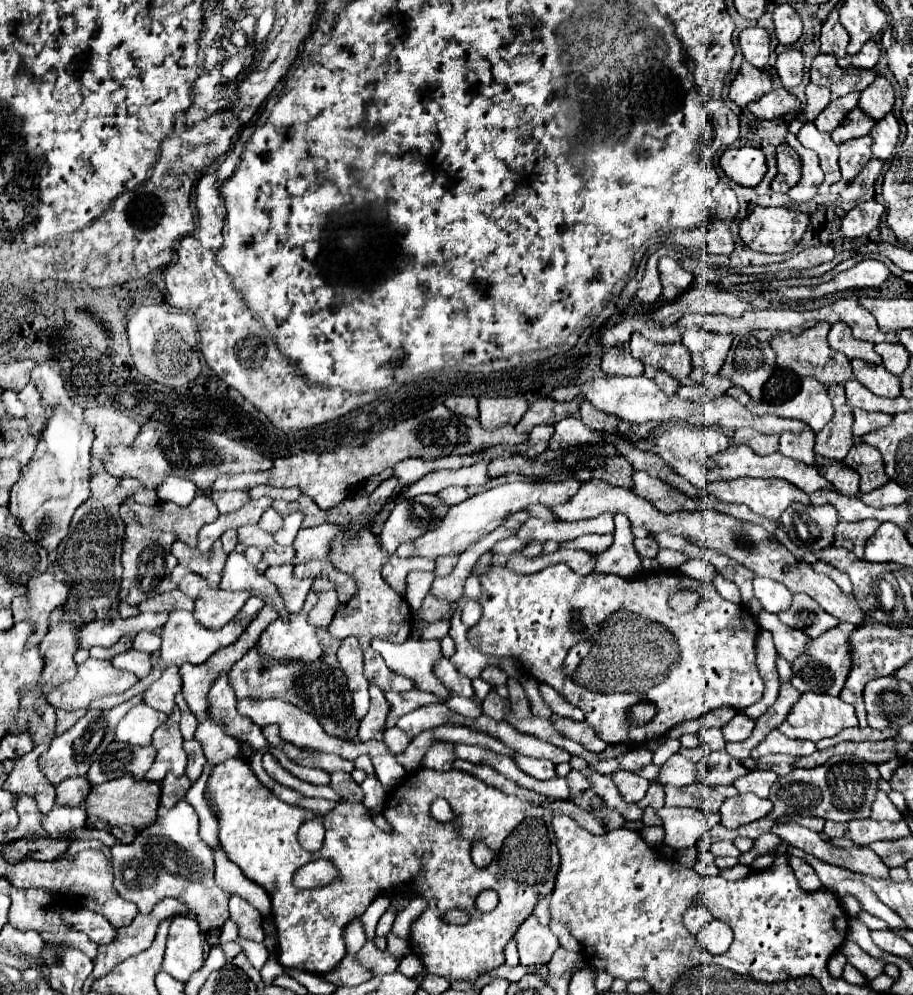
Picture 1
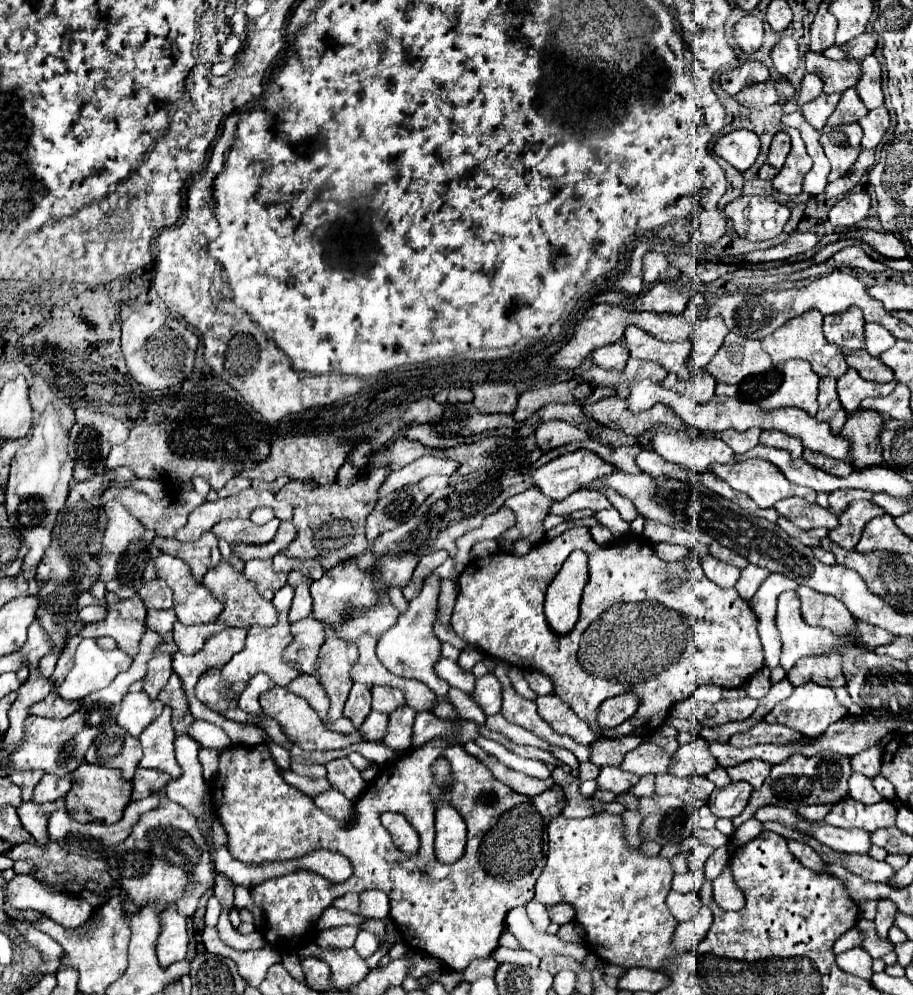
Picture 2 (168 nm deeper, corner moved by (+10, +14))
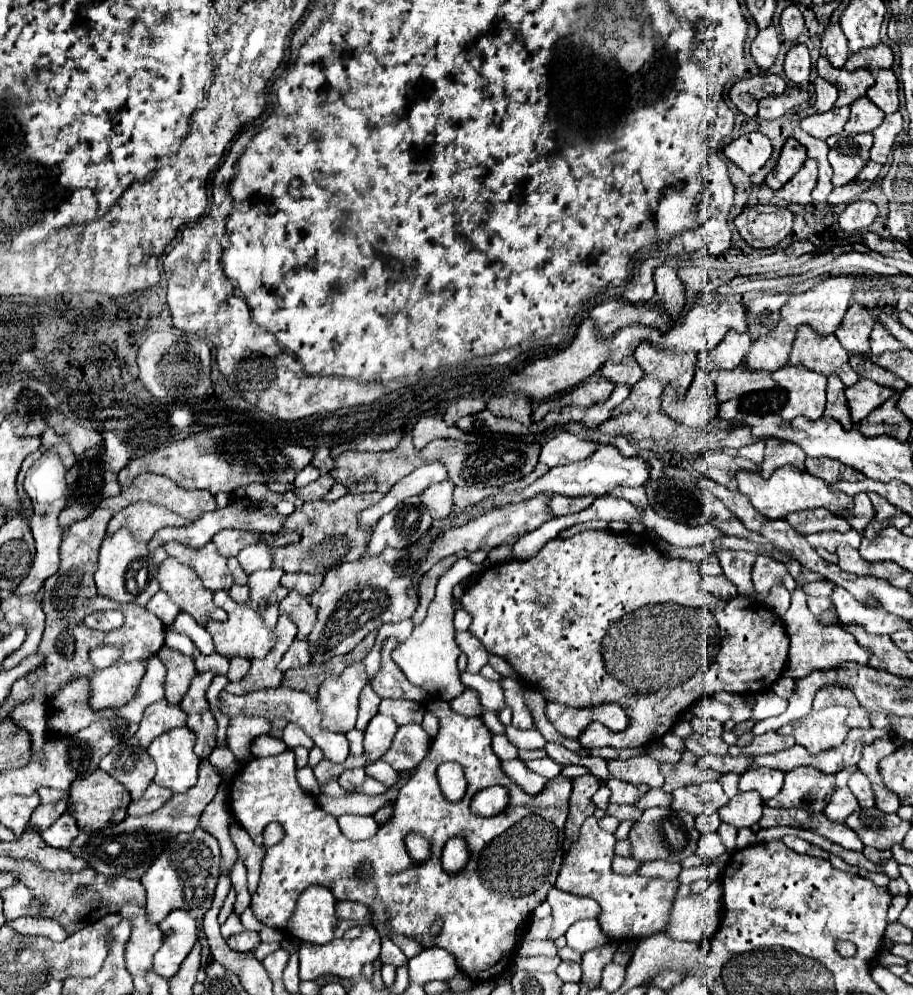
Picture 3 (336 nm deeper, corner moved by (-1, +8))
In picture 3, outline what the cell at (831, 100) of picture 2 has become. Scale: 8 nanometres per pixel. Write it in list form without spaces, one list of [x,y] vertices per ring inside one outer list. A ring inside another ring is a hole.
[[[849,106],[831,108],[827,110],[827,114],[813,114],[803,118],[801,128],[819,140],[827,140],[829,136],[839,134],[843,130],[847,118],[849,118]]]

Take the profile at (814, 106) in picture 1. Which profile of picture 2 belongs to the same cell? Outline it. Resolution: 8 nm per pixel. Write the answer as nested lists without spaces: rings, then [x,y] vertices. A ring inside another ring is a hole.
[[[806,74],[802,78],[802,84],[800,84],[800,94],[798,94],[798,106],[814,100],[816,96],[822,94],[822,80],[818,76],[812,76],[812,74]]]

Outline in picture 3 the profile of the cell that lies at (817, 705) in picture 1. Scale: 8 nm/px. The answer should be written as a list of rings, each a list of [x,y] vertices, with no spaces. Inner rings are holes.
[[[827,706],[823,710],[811,710],[807,718],[789,722],[781,726],[777,732],[791,734],[797,740],[797,744],[805,746],[811,754],[817,754],[839,746],[847,738],[849,726],[845,718],[845,706]]]

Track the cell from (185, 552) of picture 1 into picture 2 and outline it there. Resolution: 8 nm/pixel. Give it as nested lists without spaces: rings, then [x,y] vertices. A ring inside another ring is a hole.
[[[204,532],[202,538],[198,542],[178,542],[174,538],[156,538],[154,540],[156,548],[160,548],[166,554],[178,556],[180,560],[184,560],[196,582],[202,582],[204,574],[212,568],[216,568],[216,564],[220,562],[220,552],[218,552],[218,540],[212,532]]]

